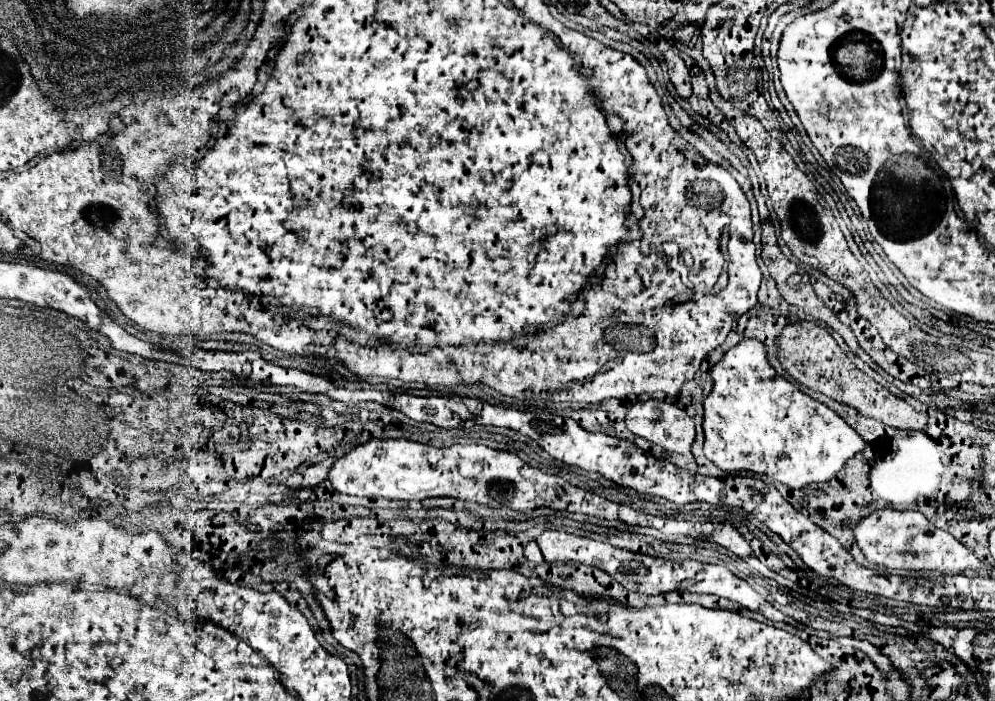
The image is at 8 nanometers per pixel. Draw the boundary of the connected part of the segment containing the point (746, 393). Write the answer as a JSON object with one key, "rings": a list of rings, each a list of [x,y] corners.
{"rings":[[[743,339],[739,341],[735,347],[731,347],[723,359],[719,363],[715,363],[715,367],[711,369],[711,377],[713,377],[713,391],[711,395],[705,399],[705,417],[703,417],[703,431],[705,431],[705,457],[709,461],[713,461],[719,469],[723,471],[749,471],[749,473],[757,473],[757,475],[765,475],[789,489],[803,489],[805,485],[809,483],[823,483],[823,481],[829,481],[831,477],[835,477],[835,473],[839,473],[839,469],[843,469],[843,465],[855,457],[857,453],[863,453],[863,449],[867,447],[867,443],[855,433],[853,427],[849,427],[847,421],[843,421],[843,417],[839,417],[835,411],[831,411],[825,403],[805,395],[803,391],[799,391],[793,383],[789,383],[787,379],[783,379],[781,375],[775,373],[775,369],[771,367],[769,363],[769,357],[767,357],[767,349],[765,345],[759,341],[759,339]]]}

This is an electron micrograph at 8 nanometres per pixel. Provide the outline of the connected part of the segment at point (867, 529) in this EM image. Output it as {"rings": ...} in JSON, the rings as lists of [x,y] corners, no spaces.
{"rings":[[[881,509],[863,517],[853,529],[857,547],[863,551],[871,565],[883,565],[887,569],[903,571],[925,571],[925,573],[947,573],[957,575],[973,567],[971,551],[947,531],[935,527],[919,511],[895,511]]]}

